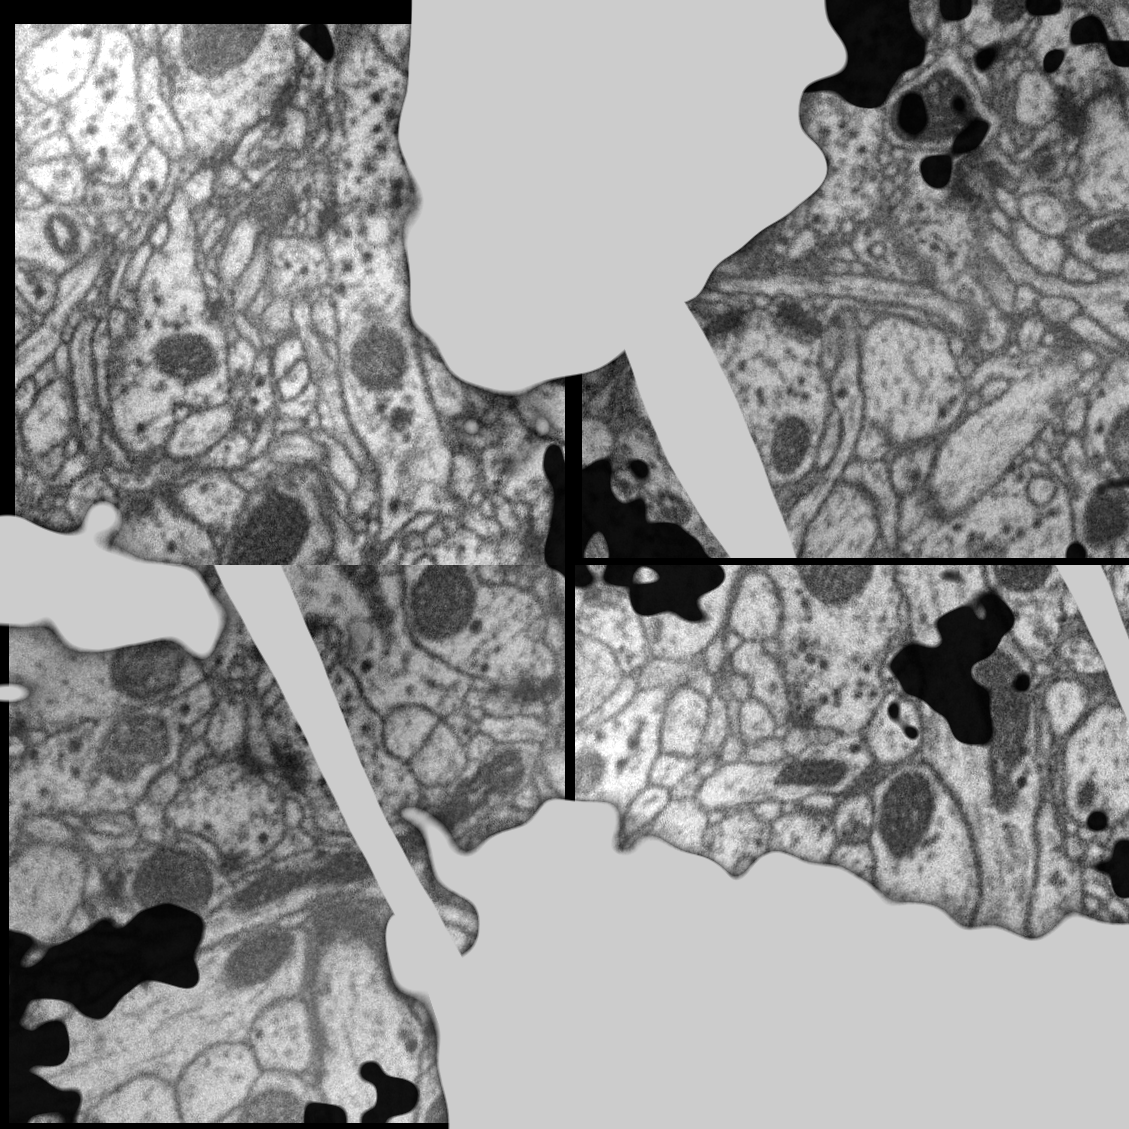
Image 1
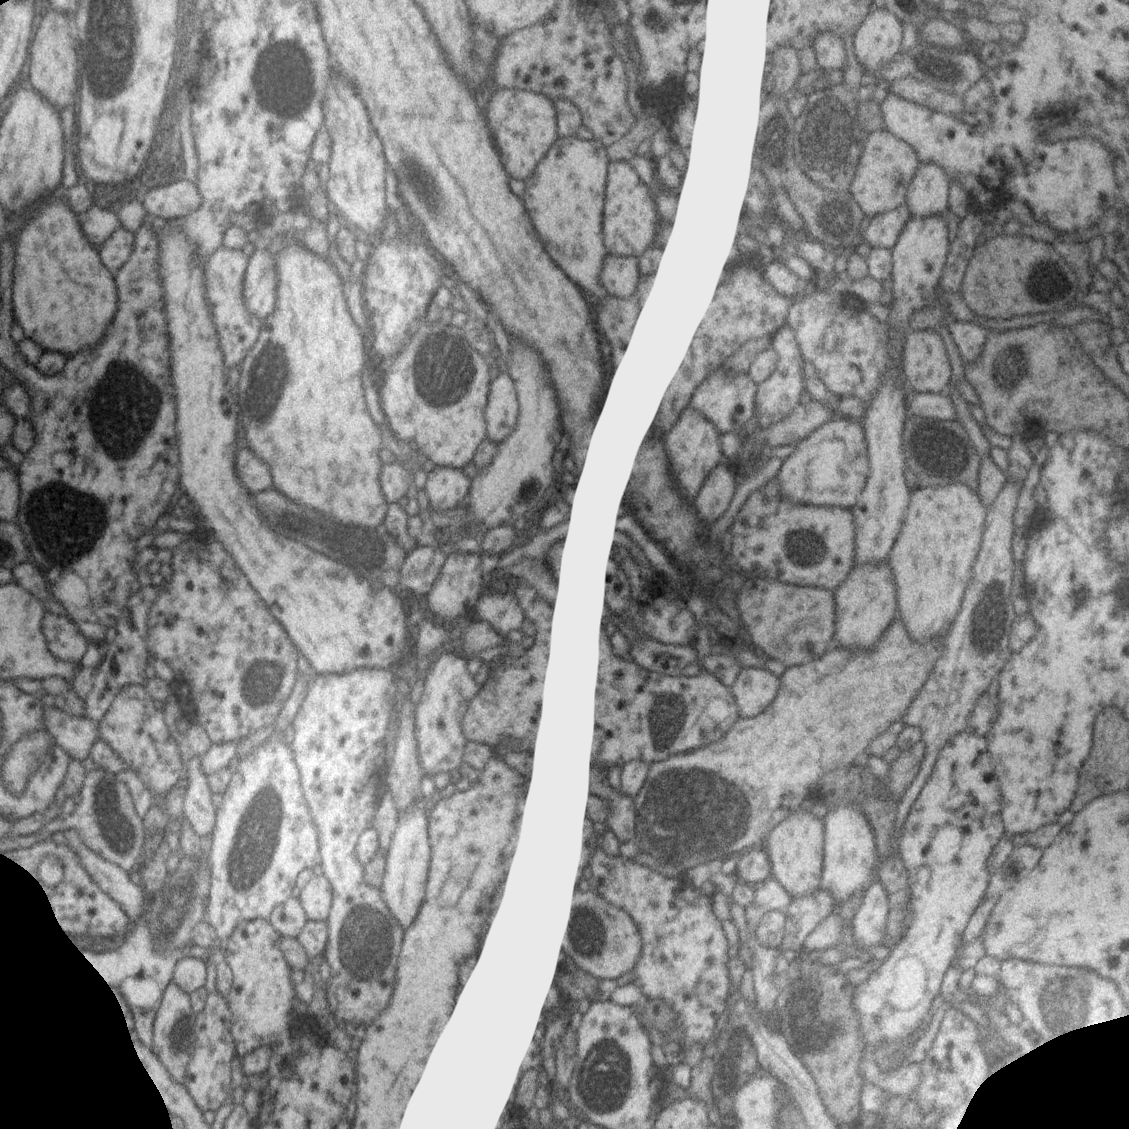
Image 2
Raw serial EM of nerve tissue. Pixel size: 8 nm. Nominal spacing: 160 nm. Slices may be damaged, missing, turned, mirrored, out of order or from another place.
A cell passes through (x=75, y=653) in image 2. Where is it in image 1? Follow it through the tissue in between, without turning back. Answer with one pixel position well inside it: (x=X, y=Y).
(x=1036, y=102)

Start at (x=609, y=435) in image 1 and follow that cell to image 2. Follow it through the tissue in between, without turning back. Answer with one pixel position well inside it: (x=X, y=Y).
(x=260, y=280)

